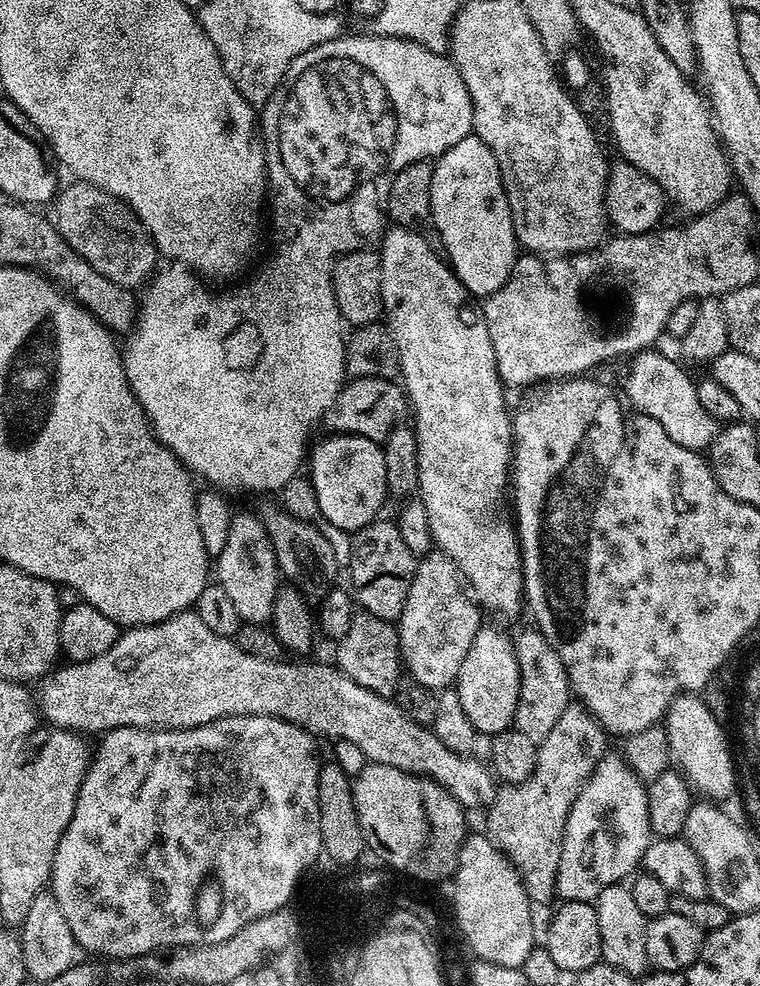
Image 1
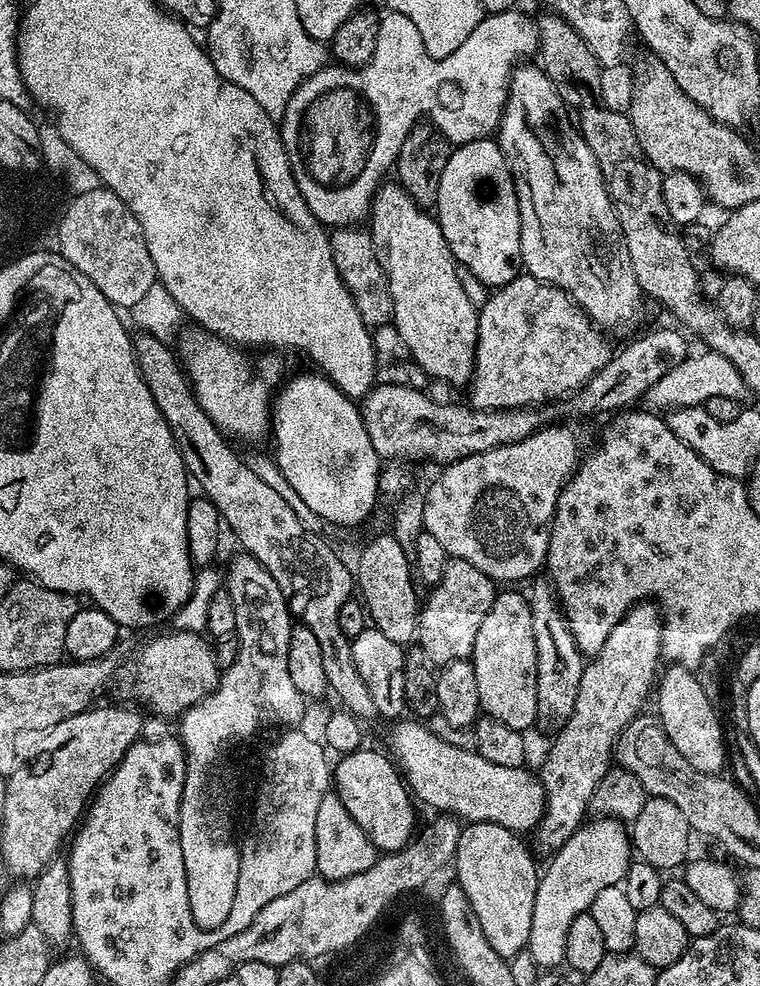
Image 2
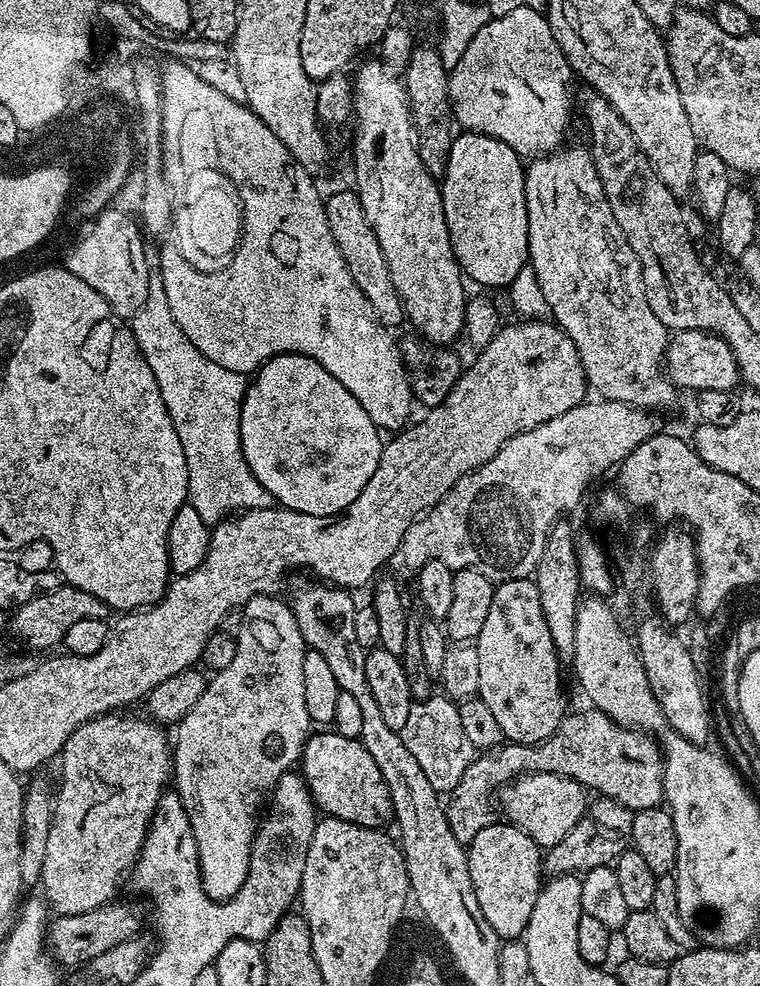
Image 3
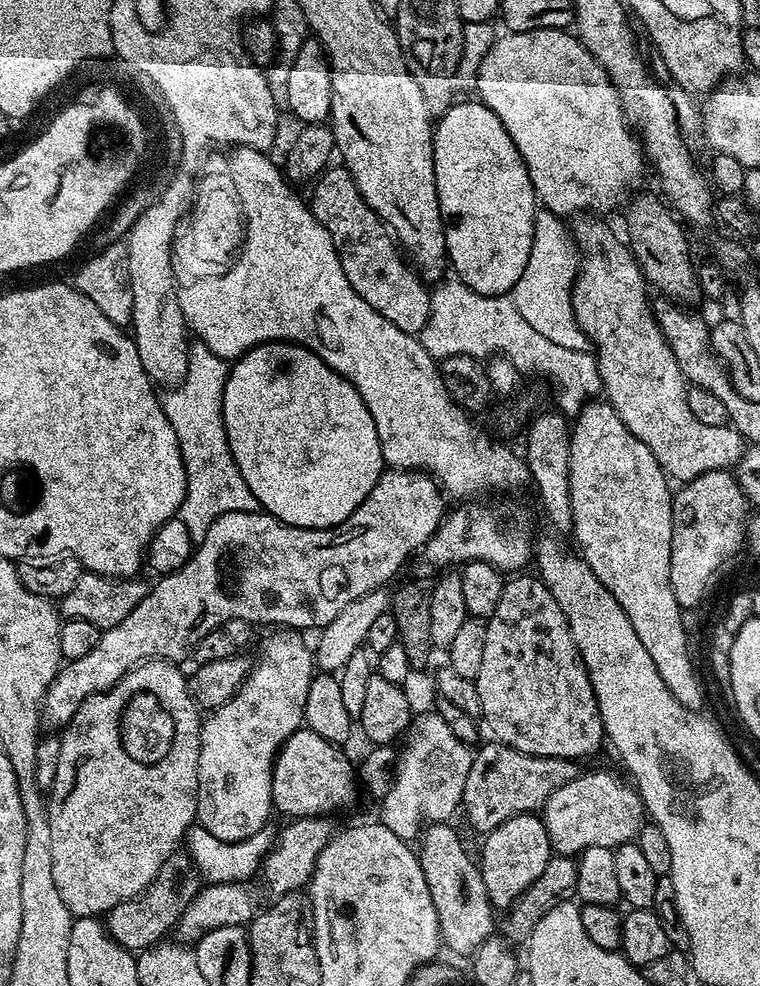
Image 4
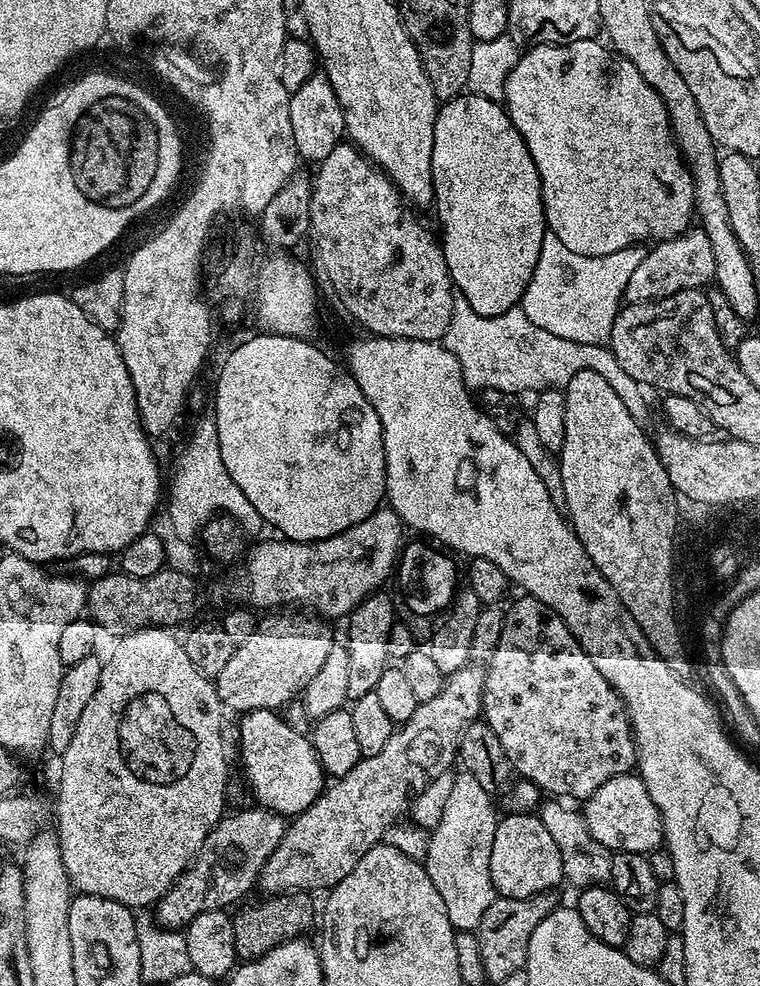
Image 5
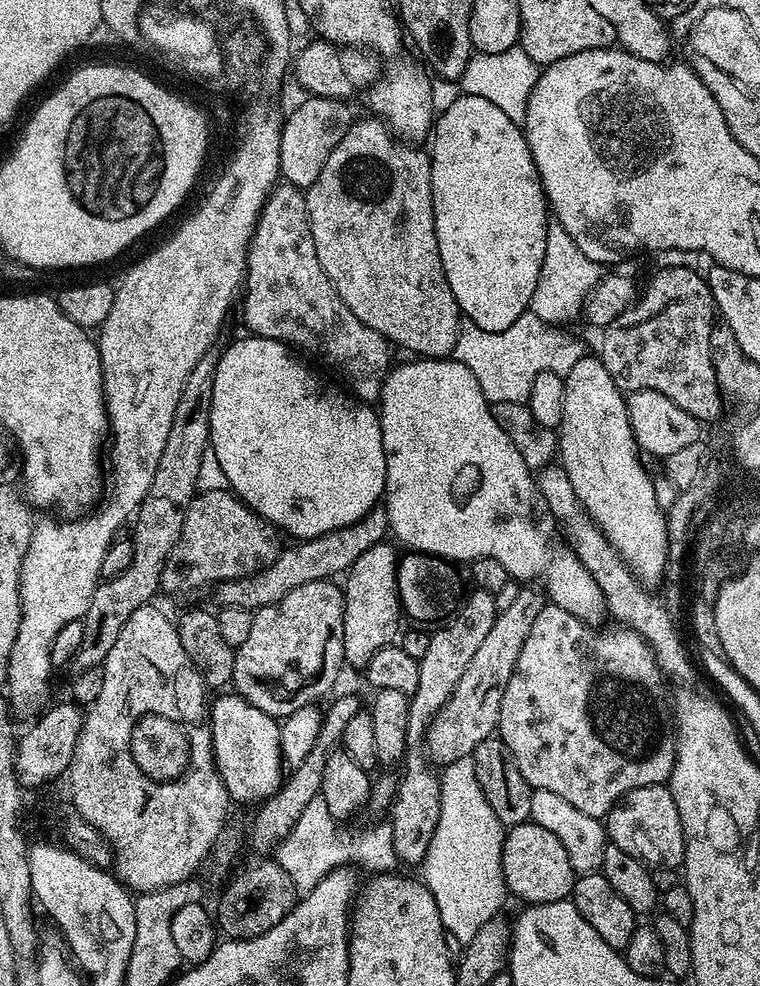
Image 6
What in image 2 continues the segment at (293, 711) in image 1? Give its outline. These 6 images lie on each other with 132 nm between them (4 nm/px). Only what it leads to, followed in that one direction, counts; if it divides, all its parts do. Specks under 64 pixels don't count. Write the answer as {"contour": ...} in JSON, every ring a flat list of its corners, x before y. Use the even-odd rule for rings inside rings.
{"contour":[[171,631,142,645,129,658,128,665,121,672,119,669,118,680,120,676,121,694,137,700,132,702,145,704,150,711,157,712,160,716,179,718,202,697,210,695,216,689,222,670,216,664,215,651,201,633],[400,718,391,725,392,733,388,736,388,748,391,759,402,773,402,779,410,789,411,795,437,813,451,814,464,822,494,822,506,826,517,834,531,833,536,823,544,816,544,787,535,775,528,773,527,767,511,768,498,766,471,747,451,744,432,732,427,723,416,718]]}

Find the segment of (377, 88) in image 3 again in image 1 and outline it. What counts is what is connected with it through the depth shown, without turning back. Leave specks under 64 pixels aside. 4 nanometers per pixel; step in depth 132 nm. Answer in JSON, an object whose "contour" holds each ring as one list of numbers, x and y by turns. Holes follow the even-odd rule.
{"contour":[[408,226,389,227,378,251,383,315,396,347,398,376,410,405,410,416,412,412,416,419,418,499,422,506,426,506,433,545,447,554,450,562,459,568,472,599,485,613,501,612,504,616,512,616,522,608,524,595,520,541,513,521,496,513,504,500,504,487,507,484,509,487,510,469,514,464,512,416,504,401,506,385,498,374,494,346,490,346,490,330,486,330,483,311,472,305,473,297,442,259,441,253,437,249,436,253,416,232,419,231]]}

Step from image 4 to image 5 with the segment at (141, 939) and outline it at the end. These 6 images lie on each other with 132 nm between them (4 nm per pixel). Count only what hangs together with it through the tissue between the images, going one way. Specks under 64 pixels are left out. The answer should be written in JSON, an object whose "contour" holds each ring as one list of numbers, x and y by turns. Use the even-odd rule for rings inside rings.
{"contour":[[251,806,245,812,225,815,206,834,200,849,192,863,172,889,154,905,154,920,164,929,183,930,198,914,206,914,206,910,223,912,231,909,231,904,239,905,244,895,257,885,262,866,274,854,278,842,282,842,286,827,285,817,266,808]]}

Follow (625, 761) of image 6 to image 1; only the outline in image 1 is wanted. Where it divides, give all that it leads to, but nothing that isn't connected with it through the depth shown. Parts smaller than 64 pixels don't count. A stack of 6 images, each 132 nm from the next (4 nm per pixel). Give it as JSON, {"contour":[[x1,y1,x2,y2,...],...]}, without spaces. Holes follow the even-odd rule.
{"contour":[[482,626,476,632,474,642,470,642,470,650,466,650,466,658,462,658,462,670,458,670,456,675,454,691,462,714,470,718,477,733,484,735,485,732,485,737,491,738,509,731,513,727,519,689,520,663,516,661,513,637,507,636,500,628]]}

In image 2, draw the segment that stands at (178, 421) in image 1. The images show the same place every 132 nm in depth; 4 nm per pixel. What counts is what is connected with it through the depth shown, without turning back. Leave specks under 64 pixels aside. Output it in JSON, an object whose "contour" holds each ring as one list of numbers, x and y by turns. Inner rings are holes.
{"contour":[[388,10,381,15,378,42,374,46,374,54,368,59,368,63,362,65,360,68,346,68,332,62,323,68,319,68,314,74,305,76,302,83,294,90,294,94,290,98,288,105,284,107,284,114,279,117,278,127,284,148,288,151,288,161,292,164,294,182,298,182,298,190,302,194,306,206,314,214,314,218,318,218,321,224,325,226,359,225,361,223,360,219,363,216,365,219,371,213,372,199,376,197,376,191,380,188,381,184,385,183,387,176,384,175,387,172,389,175,393,171,396,156,400,153,402,142,406,142,409,130,416,127,420,121,425,120,430,122,432,127,437,128,454,146,491,137,499,129,500,119,504,113,504,106,508,103,508,82,512,79,513,67,517,62,531,57,528,55,531,52,533,55,540,43,540,36,536,32,536,20,520,11,493,12,485,15,484,19,478,22,478,26,474,26,474,34,470,34,470,38,466,38,466,42,462,42,462,46,458,46,458,50,454,50,454,54,450,54,441,60,436,60,424,49,422,34,418,34,418,26,414,26,414,22,410,22,410,18,406,18,406,14],[191,330,184,336,184,341,178,347,178,356,182,361,182,367,192,385,192,393,195,394,197,402,202,410,214,422,214,426,224,433,225,437,237,436,240,440,260,440,269,435,270,432,270,409,274,399,274,390,279,389,282,384,280,376,280,360,276,354,260,354,256,365,243,347,230,344,221,340,219,336,213,336,210,332,203,330]]}

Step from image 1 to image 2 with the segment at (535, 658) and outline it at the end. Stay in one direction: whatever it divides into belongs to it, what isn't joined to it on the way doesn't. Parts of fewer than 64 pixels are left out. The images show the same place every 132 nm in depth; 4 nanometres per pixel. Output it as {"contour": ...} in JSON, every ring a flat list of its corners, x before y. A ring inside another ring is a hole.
{"contour":[[544,578,535,580,531,581,532,592,530,591,528,596,536,647,538,706,535,727,549,734,555,734,570,718,570,714,574,714,574,702,578,700,578,682,582,682,586,660,574,642,574,634,570,634,568,624,564,621,564,613,560,611,556,603,551,583]]}

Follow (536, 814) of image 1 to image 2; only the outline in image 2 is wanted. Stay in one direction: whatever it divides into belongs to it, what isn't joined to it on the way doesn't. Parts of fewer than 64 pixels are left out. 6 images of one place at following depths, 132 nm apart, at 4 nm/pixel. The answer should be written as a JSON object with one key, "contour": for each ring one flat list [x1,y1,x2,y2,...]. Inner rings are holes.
{"contour":[[641,602,635,604,625,616,610,630,610,638,598,650,596,655,585,663,582,682,578,682,578,700,574,702,574,714,555,733,552,745,544,756,544,765,538,771,540,785,544,787,544,816,536,823,534,837,535,847,547,854,555,854,567,840,579,830,589,815,588,803,594,798,594,789,598,782,608,773,614,760,616,741,624,733,624,728,641,715,644,699,649,699,650,689,657,683,658,669,662,664,660,643,662,642,662,621,660,610,655,603]]}

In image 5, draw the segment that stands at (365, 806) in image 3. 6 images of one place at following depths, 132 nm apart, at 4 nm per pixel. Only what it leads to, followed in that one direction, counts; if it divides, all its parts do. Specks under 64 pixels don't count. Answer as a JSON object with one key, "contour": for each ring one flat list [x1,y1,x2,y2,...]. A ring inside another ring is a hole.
{"contour":[[271,708,243,713,239,720,240,764,252,787,252,796,256,799,253,801,285,818,302,814,326,787,326,773,318,762,311,739,303,731,291,728,287,719]]}

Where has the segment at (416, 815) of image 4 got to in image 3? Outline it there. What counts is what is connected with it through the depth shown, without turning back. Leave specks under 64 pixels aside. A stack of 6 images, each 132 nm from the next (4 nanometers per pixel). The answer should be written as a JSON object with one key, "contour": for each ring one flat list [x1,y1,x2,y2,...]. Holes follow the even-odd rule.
{"contour":[[443,694,413,701,400,737,410,754,417,759,418,766,425,771,430,784,441,794,451,793,456,788,462,774,478,752,463,729,459,705]]}

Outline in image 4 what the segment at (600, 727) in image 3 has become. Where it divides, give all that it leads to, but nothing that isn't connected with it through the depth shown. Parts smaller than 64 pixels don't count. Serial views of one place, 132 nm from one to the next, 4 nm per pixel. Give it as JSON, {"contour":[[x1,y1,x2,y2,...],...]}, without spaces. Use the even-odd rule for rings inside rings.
{"contour":[[499,742,491,743,481,743,475,749,470,772,466,777,462,805,463,814,465,812,468,815,469,822,480,834,494,831,502,826,502,822,515,816,527,816,543,809,554,790,578,775,577,765,573,761,531,756]]}

